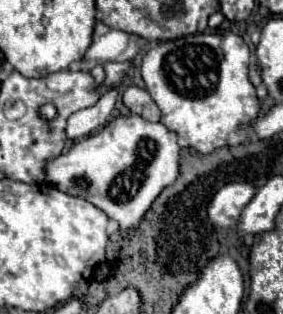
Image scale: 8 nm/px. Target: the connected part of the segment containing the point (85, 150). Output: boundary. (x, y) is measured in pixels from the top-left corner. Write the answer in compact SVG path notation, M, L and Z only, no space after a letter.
M138 114L116 116L102 130L78 140L66 154L56 156L46 166L46 182L66 194L90 200L128 232L142 220L162 188L176 180L178 160L178 134L162 122L148 122Z

